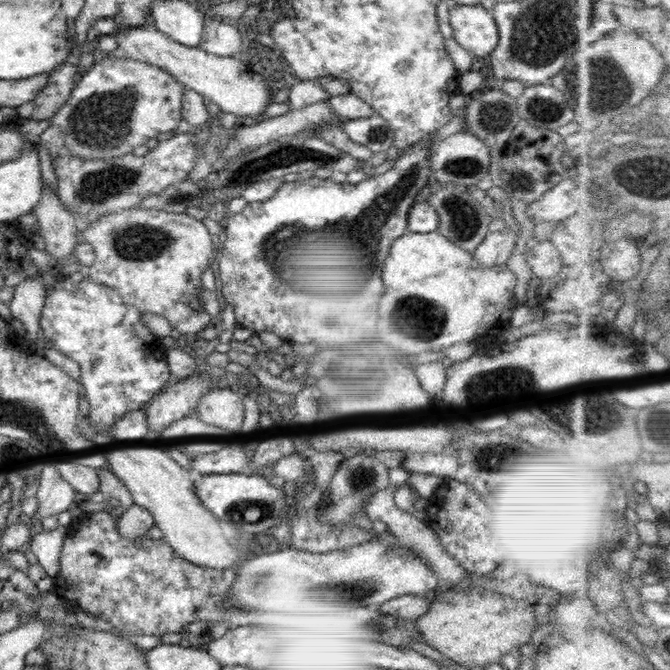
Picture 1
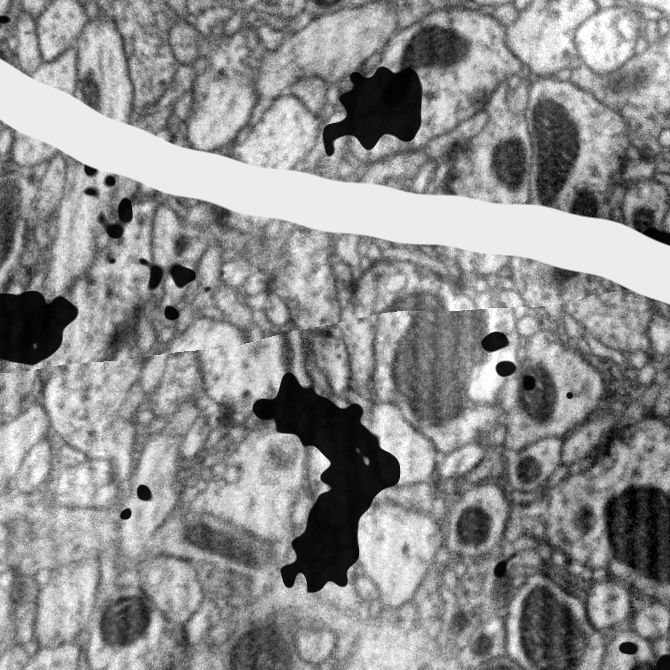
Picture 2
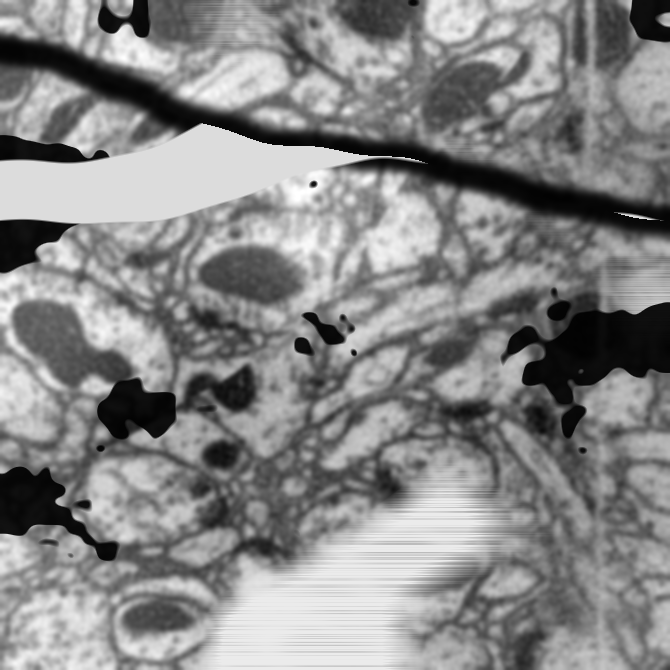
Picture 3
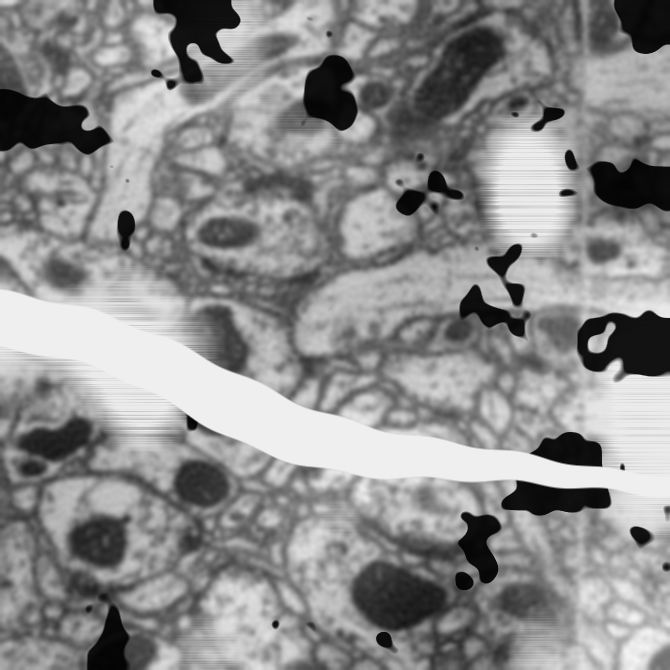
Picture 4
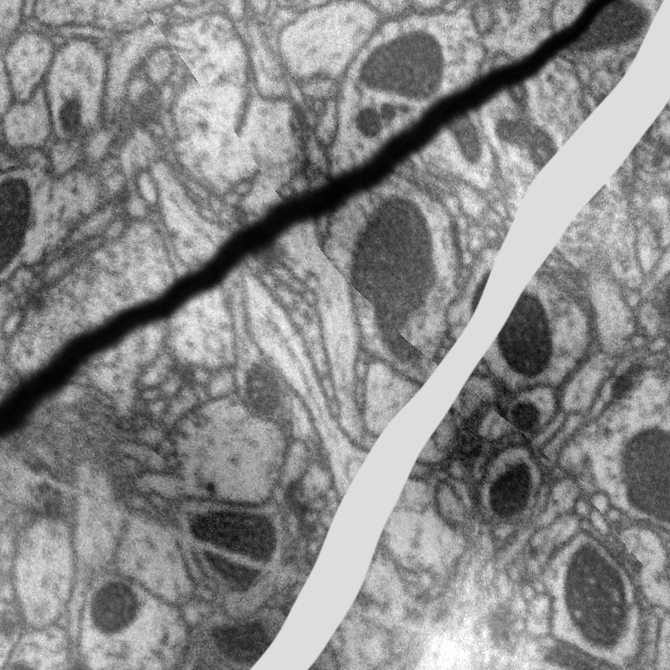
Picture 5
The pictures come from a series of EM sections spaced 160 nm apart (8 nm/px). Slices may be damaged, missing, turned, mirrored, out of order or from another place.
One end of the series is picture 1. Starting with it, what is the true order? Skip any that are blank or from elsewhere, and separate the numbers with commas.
1, 2, 5, 3, 4

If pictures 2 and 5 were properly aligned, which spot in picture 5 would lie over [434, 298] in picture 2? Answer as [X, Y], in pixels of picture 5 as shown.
[413, 221]

